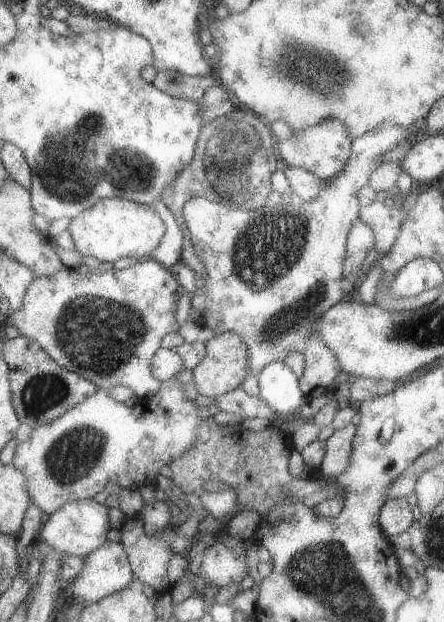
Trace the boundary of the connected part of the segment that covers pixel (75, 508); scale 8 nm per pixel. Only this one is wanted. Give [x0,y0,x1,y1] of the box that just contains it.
[38,498,111,557]

